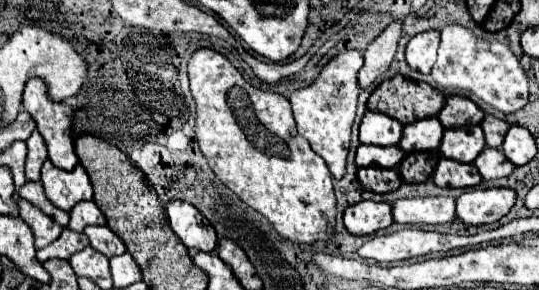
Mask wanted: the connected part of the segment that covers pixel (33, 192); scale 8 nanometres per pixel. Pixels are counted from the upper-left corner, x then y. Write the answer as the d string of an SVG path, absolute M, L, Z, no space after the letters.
M27 181L21 189L19 189L19 195L27 201L31 201L33 205L37 205L45 215L53 217L53 211L55 211L55 205L51 205L51 201L47 201L47 195L43 193L43 185L41 181Z

